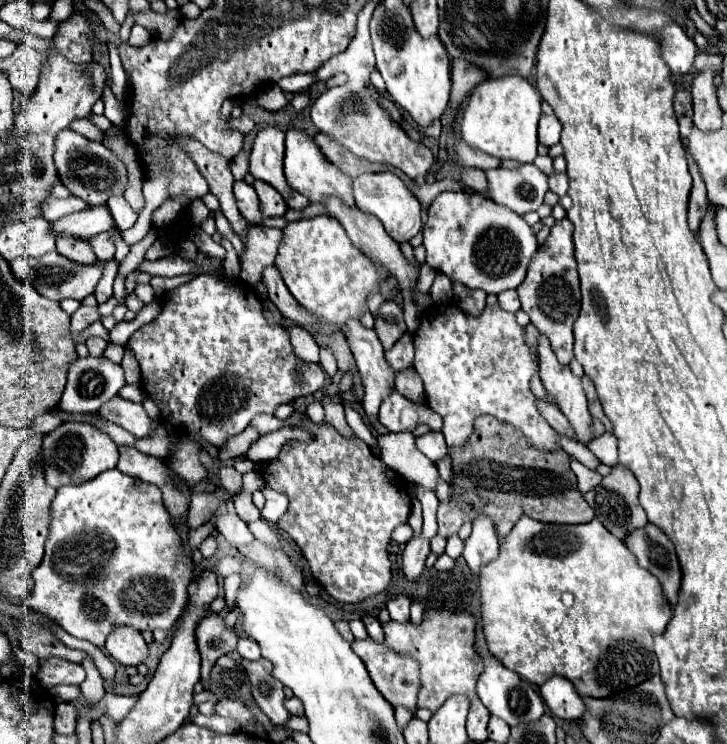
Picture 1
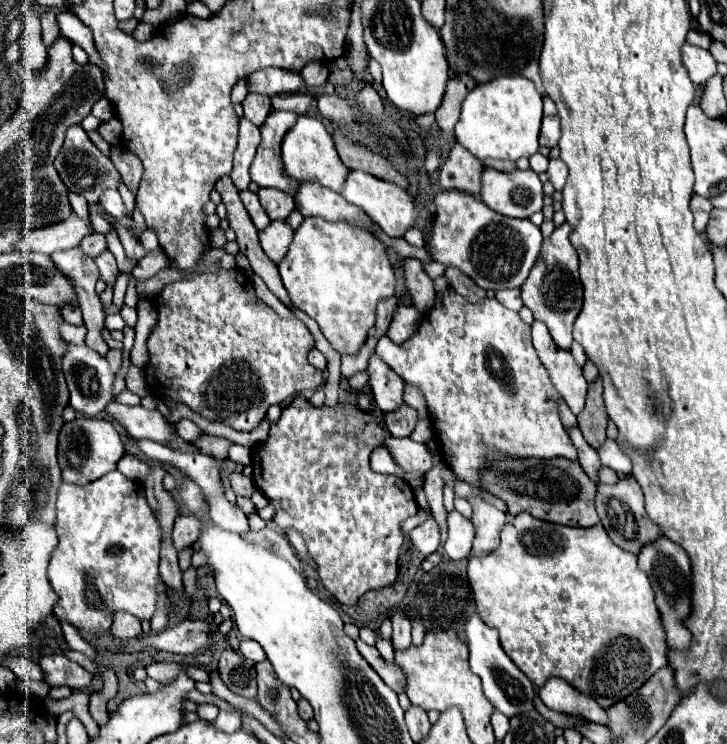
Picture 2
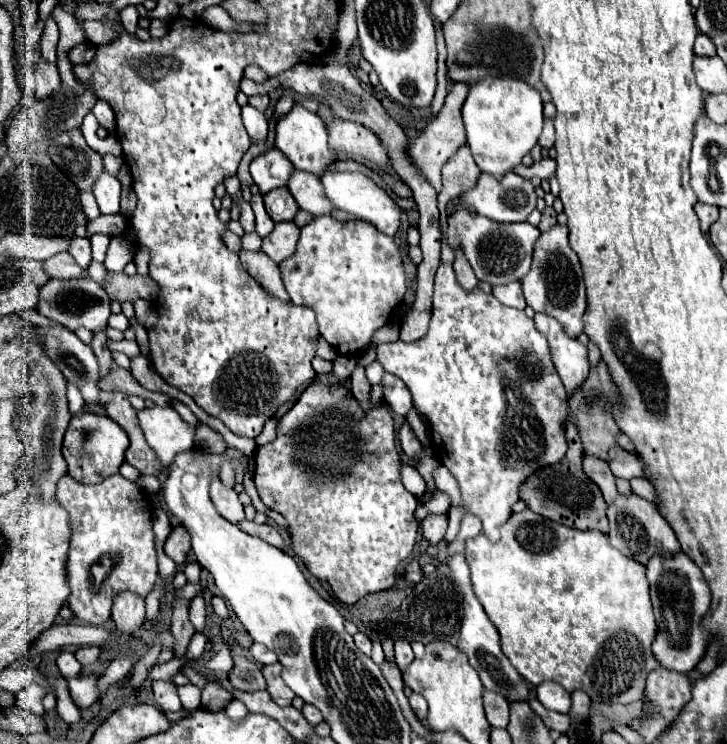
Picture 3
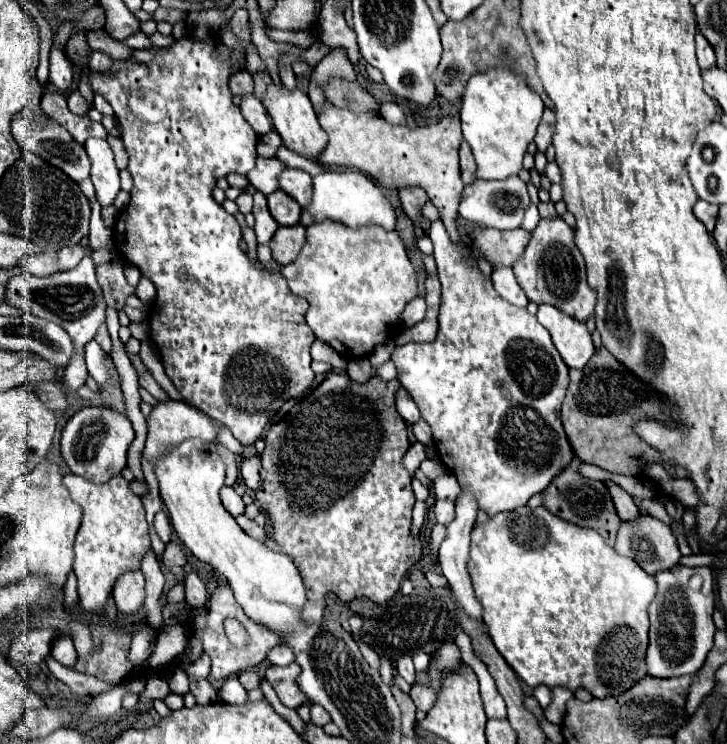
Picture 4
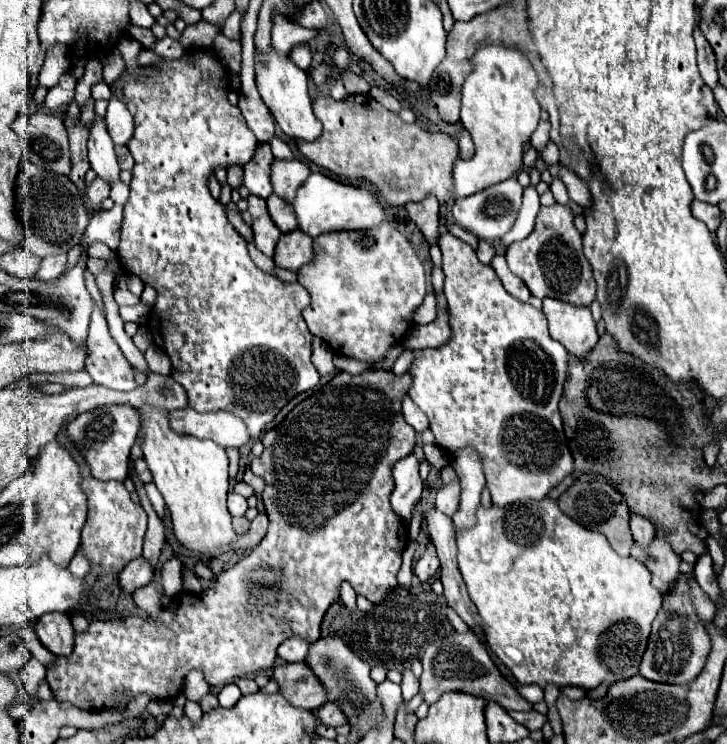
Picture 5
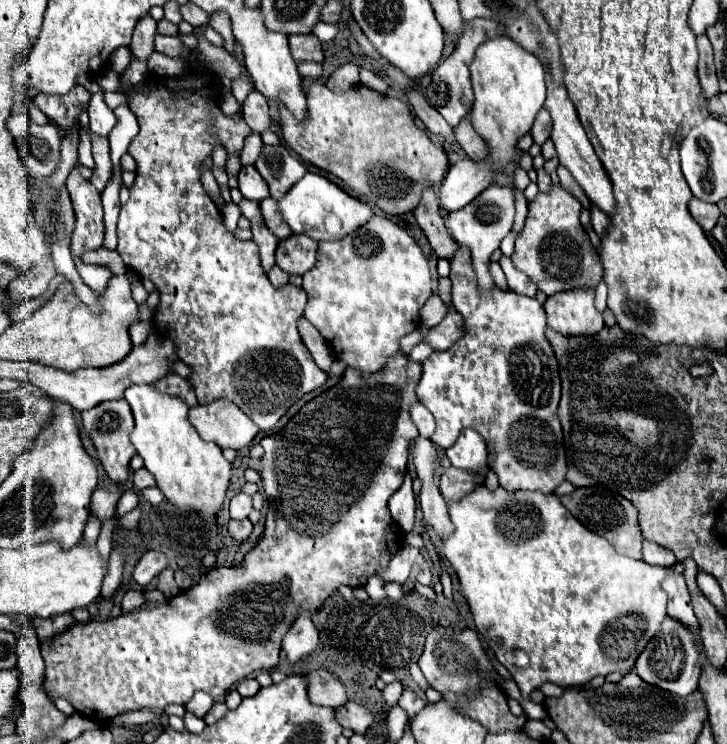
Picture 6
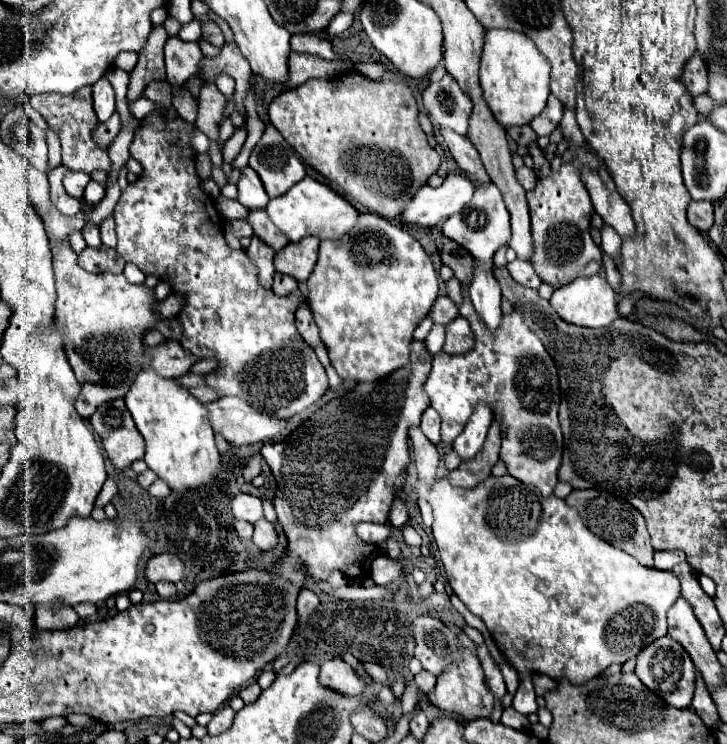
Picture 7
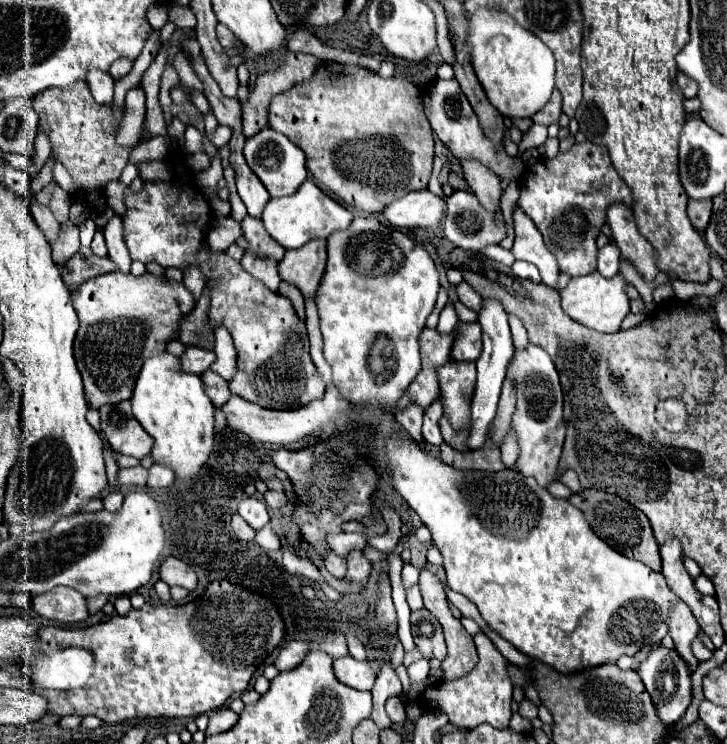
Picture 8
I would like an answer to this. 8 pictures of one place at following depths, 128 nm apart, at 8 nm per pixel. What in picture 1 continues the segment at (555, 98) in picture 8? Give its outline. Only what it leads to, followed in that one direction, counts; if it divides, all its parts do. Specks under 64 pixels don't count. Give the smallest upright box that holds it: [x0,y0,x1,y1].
[538,102,562,146]

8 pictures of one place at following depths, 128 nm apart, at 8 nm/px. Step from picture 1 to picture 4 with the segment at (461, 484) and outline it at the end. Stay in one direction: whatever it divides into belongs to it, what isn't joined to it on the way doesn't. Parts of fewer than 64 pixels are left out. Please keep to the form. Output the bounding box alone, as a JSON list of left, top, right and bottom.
[544,458,620,546]

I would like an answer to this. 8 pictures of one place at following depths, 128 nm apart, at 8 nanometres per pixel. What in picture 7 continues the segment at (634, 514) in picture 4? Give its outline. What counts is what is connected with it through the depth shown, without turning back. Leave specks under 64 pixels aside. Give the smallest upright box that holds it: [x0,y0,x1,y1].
[654,550,686,570]

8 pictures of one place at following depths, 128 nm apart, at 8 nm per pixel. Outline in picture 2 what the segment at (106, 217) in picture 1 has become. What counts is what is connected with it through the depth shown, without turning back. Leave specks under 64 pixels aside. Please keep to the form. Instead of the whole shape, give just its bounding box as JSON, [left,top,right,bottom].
[14,214,90,256]

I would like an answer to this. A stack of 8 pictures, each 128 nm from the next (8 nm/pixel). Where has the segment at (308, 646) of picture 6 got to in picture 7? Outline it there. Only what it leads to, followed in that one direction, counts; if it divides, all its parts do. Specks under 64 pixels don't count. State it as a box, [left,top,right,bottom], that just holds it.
[297,588,318,625]

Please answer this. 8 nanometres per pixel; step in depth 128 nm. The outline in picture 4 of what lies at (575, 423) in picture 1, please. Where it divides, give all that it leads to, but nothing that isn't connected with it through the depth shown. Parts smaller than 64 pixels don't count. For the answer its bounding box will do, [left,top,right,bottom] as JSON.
[538,304,594,368]

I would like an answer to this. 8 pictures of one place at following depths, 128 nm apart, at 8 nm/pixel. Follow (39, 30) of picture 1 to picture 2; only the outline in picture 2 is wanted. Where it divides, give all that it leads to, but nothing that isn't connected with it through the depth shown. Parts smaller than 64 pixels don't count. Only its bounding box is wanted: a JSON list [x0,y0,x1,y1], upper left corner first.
[56,10,106,72]

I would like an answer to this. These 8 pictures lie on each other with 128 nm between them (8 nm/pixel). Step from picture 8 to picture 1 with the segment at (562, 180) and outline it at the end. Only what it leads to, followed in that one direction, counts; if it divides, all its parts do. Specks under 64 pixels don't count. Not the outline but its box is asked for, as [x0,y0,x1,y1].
[516,218,580,364]

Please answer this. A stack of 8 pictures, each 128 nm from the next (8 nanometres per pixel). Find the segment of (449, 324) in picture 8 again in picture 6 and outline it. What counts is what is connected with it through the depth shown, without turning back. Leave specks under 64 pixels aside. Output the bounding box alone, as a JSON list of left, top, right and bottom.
[410,342,434,362]

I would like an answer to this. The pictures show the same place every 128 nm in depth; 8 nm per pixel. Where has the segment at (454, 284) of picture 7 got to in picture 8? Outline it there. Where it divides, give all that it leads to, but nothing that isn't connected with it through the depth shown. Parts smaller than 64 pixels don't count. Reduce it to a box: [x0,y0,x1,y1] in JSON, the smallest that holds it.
[456,282,482,312]

